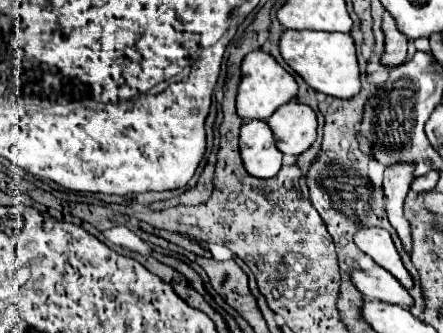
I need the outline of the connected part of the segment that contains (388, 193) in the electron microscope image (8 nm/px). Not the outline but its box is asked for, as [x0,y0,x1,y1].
[384,166,412,252]

